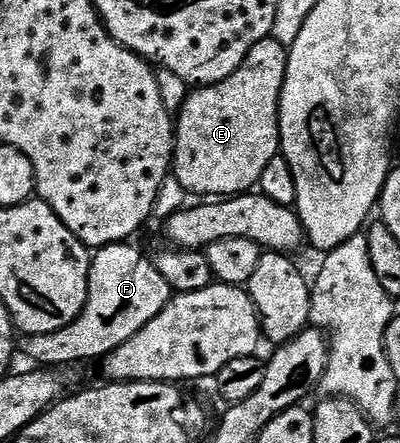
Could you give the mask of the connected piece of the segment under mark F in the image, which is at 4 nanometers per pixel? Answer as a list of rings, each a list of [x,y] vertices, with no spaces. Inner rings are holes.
[[[126,242],[99,246],[90,260],[91,276],[82,314],[75,322],[51,334],[32,334],[25,339],[31,363],[42,368],[70,366],[73,362],[101,360],[120,344],[132,340],[146,324],[165,308],[172,297],[168,280],[160,276],[153,261]]]

